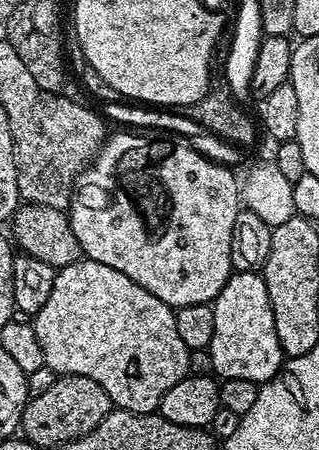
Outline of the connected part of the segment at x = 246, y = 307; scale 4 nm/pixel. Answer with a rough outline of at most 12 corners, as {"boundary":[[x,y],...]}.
{"boundary":[[233,273],[212,308],[215,374],[257,385],[286,356],[263,274]]}

